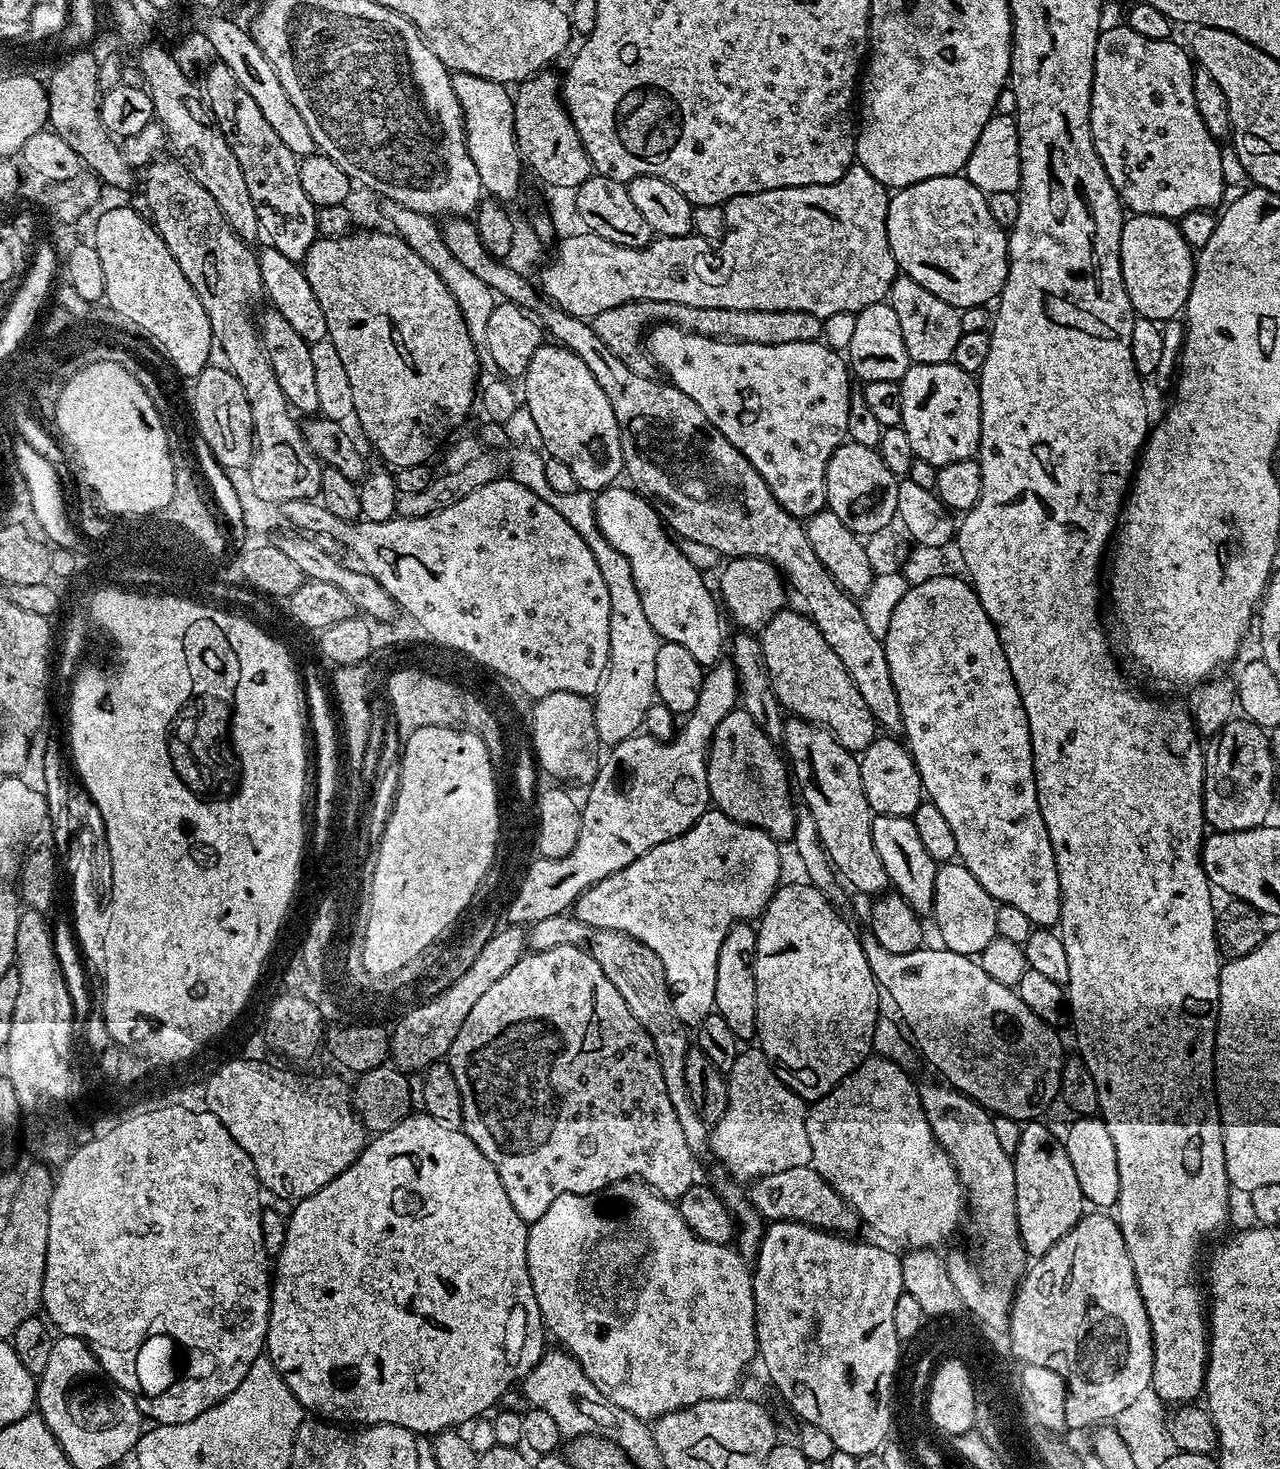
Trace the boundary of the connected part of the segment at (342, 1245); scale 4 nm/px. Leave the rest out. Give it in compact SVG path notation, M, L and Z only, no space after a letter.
M410 1114L398 1126L373 1135L362 1154L338 1178L305 1200L295 1201L296 1208L287 1217L288 1229L282 1250L274 1257L272 1309L268 1315L266 1355L278 1374L290 1386L294 1398L309 1413L329 1422L347 1422L352 1426L393 1424L413 1434L435 1434L455 1429L487 1408L495 1409L504 1391L512 1383L523 1381L529 1370L546 1351L544 1319L534 1298L534 1286L528 1273L526 1242L529 1225L510 1206L502 1178L488 1161L486 1154L460 1128L442 1126L426 1114Z

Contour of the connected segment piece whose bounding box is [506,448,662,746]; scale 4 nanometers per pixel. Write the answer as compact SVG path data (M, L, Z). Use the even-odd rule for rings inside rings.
M520 448L506 464L510 478L526 490L538 494L542 502L554 506L574 530L578 530L582 542L590 546L590 554L594 554L594 562L598 562L598 570L606 581L606 590L610 590L610 654L608 665L593 703L593 716L597 728L597 738L604 746L622 742L626 738L637 735L641 731L640 723L648 716L652 708L652 700L657 699L654 682L654 662L658 658L661 639L654 626L646 619L642 610L642 598L638 598L638 586L634 586L634 574L630 574L630 562L606 542L602 530L596 521L596 501L593 493L577 490L574 494L558 494L548 485L546 479L545 457L539 451L531 452L528 448Z

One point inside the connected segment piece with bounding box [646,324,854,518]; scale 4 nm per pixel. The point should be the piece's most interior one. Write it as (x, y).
(784, 408)

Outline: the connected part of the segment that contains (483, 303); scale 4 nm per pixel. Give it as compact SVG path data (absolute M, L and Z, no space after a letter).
M381 199L379 203L381 214L388 219L387 227L395 235L402 237L410 246L410 250L414 250L414 254L418 254L418 258L422 258L422 262L426 262L426 266L430 266L438 274L438 278L442 278L442 282L446 282L450 294L454 294L454 302L458 302L458 308L462 310L464 321L476 344L477 353L487 353L488 343L484 335L486 326L490 326L490 314L494 314L498 303L490 286L486 286L486 282L481 282L471 270L466 270L466 266L462 266L462 262L458 262L458 258L454 258L454 254L450 254L450 250L446 250L441 225L433 217L427 216L425 212L410 210L393 200Z

